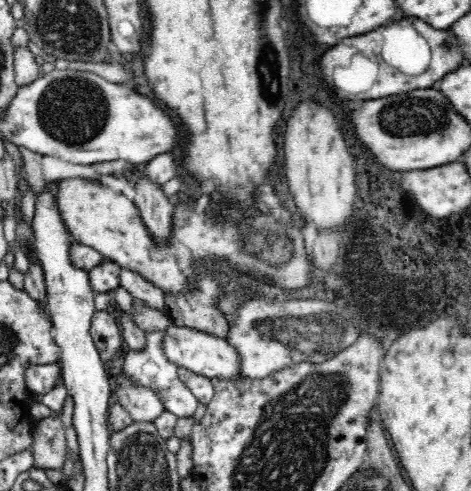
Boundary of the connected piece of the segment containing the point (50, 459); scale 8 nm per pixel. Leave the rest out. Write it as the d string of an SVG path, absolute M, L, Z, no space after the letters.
M58 416L38 420L31 446L34 467L37 469L62 470L68 465L70 449L66 444L66 429Z

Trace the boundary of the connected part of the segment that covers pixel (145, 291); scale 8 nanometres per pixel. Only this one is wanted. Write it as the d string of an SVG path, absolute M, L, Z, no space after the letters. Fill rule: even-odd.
M121 267L119 277L121 286L126 288L133 297L144 301L152 309L165 311L165 314L169 316L165 307L164 291L161 288L146 280L140 273L128 268Z

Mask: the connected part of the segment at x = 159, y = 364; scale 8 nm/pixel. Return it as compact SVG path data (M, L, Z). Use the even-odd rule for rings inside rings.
M164 332L145 333L147 338L146 348L142 352L128 351L124 357L122 375L134 385L134 387L150 387L159 396L164 405L164 410L172 412L177 418L193 416L198 408L198 400L192 395L189 388L180 380L177 366L170 362L162 351L162 336Z

